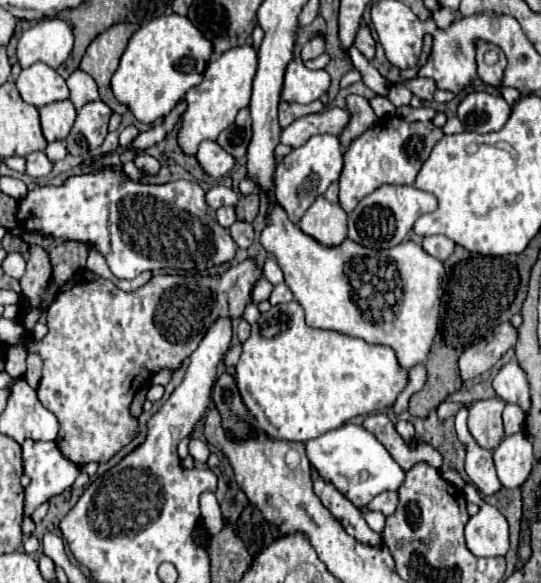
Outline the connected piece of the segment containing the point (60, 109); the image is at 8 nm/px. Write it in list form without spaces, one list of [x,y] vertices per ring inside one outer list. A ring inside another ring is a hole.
[[[70,100],[52,102],[40,108],[40,126],[42,126],[46,142],[64,140],[68,132],[72,130],[74,118],[76,118],[76,110]]]

